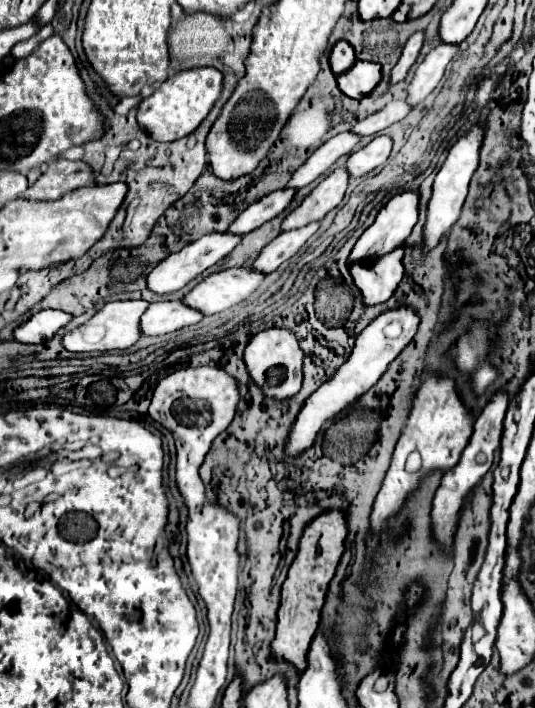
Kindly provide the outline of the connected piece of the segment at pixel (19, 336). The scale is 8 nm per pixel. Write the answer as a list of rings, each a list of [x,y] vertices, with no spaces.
[[[40,310],[26,324],[14,330],[14,338],[24,344],[44,344],[72,320],[72,314],[62,310]]]

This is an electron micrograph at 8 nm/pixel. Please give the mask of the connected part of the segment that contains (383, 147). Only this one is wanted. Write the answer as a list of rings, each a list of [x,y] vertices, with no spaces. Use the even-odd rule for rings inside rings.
[[[386,134],[376,136],[362,150],[352,152],[352,156],[350,156],[348,164],[346,164],[346,168],[350,170],[350,176],[352,178],[358,178],[358,176],[364,176],[370,170],[382,166],[388,160],[390,150],[392,150],[392,138],[386,136]]]

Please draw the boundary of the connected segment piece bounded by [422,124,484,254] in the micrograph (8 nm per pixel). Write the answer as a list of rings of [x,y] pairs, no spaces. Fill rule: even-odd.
[[[482,124],[474,126],[472,130],[468,130],[466,136],[460,138],[460,140],[452,146],[452,150],[450,150],[446,162],[442,164],[440,172],[436,174],[436,180],[434,180],[434,186],[432,186],[432,198],[430,198],[430,202],[428,202],[426,222],[424,222],[424,226],[422,226],[422,234],[424,234],[422,252],[424,252],[424,254],[432,252],[432,250],[440,244],[440,240],[446,236],[446,232],[448,232],[448,230],[456,224],[456,220],[460,218],[460,208],[462,208],[464,198],[466,198],[466,194],[468,194],[468,182],[470,182],[470,178],[472,178],[472,174],[474,174],[474,170],[476,170],[476,166],[478,166],[478,152],[480,152],[480,146],[482,146],[482,138],[484,138],[484,126],[482,126]]]

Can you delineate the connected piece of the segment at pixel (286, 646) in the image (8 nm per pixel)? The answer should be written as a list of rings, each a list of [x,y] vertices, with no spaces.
[[[332,510],[332,512],[326,512],[326,514],[318,516],[316,520],[312,520],[300,538],[298,554],[288,570],[286,582],[282,584],[278,626],[276,626],[274,642],[270,644],[270,658],[290,662],[298,674],[302,674],[306,670],[306,654],[308,654],[312,638],[316,636],[316,630],[318,630],[324,594],[326,594],[328,582],[332,580],[336,566],[340,562],[346,534],[348,534],[348,528],[346,528],[346,520],[344,520],[342,512]]]

